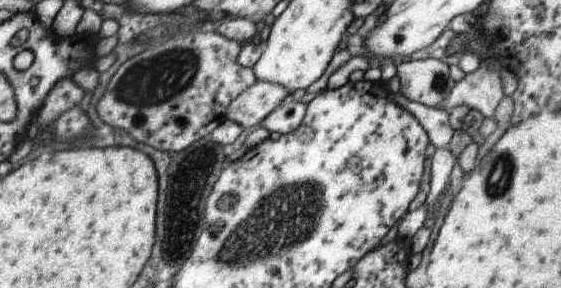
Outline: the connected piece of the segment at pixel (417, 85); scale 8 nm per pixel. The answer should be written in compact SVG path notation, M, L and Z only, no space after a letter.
M436 58L404 61L398 65L397 74L400 78L399 93L410 101L418 102L431 108L438 108L438 105L450 95L450 91L456 85L456 81L450 76L448 63Z

